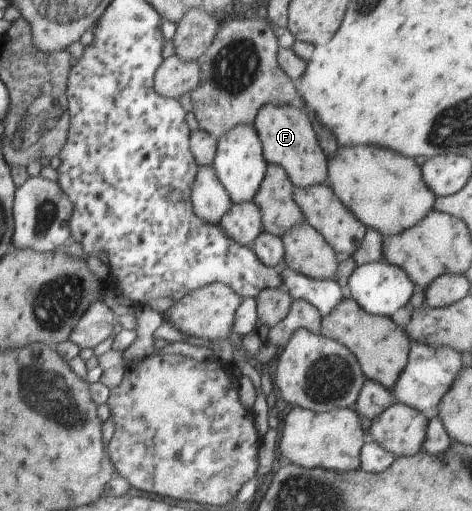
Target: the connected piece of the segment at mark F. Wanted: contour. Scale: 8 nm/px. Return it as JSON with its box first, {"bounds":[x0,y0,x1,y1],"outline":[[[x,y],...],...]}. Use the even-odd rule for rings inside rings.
{"bounds":[254,102,326,187],"outline":[[[269,102],[260,109],[254,125],[260,133],[268,163],[287,168],[297,187],[326,183],[326,157],[315,140],[308,111],[303,105],[293,103],[278,106]]]}

